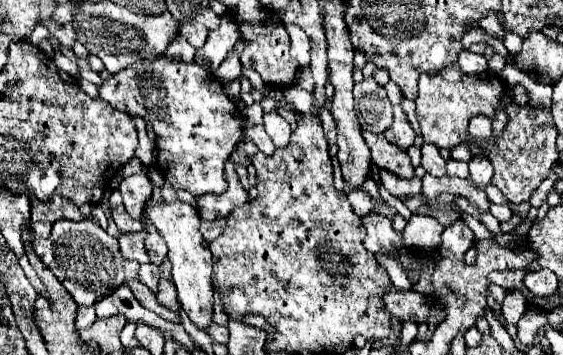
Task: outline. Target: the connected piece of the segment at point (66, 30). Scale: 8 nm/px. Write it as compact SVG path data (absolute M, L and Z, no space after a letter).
M46 17L46 19L42 21L42 25L44 25L64 47L68 47L68 49L74 47L74 43L76 43L76 31L74 31L72 25L62 25L62 27L60 27L60 25L52 23L50 17Z

